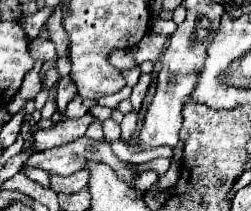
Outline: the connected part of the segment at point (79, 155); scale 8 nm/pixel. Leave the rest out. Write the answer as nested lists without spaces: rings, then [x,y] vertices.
[[[82,136],[82,138],[78,138],[70,144],[64,144],[60,148],[50,148],[44,152],[30,154],[30,158],[24,162],[20,172],[26,172],[28,168],[42,168],[50,176],[70,176],[72,172],[82,170],[84,162],[88,158],[94,158],[98,162],[112,166],[112,170],[118,172],[120,178],[124,178],[128,184],[132,184],[134,170],[128,168],[126,162],[118,160],[108,144],[90,140],[88,136]]]

